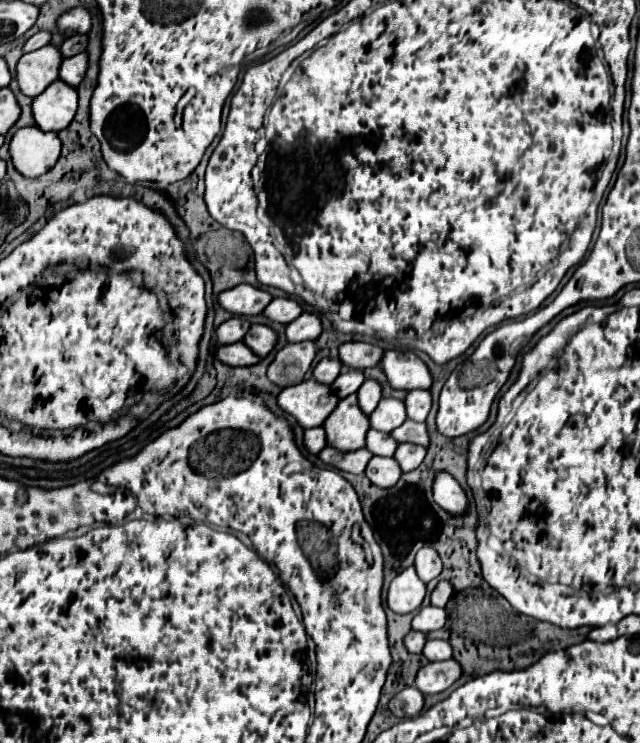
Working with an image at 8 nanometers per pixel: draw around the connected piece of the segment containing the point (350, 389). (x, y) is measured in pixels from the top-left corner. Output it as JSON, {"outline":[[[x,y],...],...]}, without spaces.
{"outline":[[[346,370],[330,386],[332,386],[332,390],[336,390],[338,398],[346,398],[348,394],[354,394],[362,382],[364,382],[364,376],[360,370]]]}

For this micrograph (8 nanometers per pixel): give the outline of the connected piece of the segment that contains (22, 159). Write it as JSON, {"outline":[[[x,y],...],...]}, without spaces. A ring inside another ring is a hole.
{"outline":[[[26,126],[14,132],[8,152],[14,168],[24,178],[38,178],[56,164],[60,156],[60,140],[54,132]]]}

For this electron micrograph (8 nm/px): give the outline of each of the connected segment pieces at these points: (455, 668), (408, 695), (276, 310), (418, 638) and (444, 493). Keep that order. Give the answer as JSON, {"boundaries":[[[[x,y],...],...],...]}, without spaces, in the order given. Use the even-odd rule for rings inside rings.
{"boundaries":[[[[456,660],[430,662],[418,670],[414,686],[422,694],[438,694],[450,688],[460,678],[460,674],[460,664]]],[[[404,688],[402,692],[398,692],[390,702],[388,702],[388,710],[396,716],[396,718],[412,718],[422,710],[424,704],[424,696],[414,688]]],[[[274,298],[262,314],[274,322],[288,324],[302,314],[302,306],[294,298]]],[[[414,630],[404,638],[404,646],[412,654],[420,654],[424,648],[424,642],[426,642],[426,636],[422,632],[414,632]]],[[[438,470],[434,484],[432,484],[432,494],[434,500],[450,514],[464,514],[464,510],[468,508],[468,498],[464,494],[464,490],[458,486],[458,482],[454,480],[452,474],[448,474],[446,470]]]]}

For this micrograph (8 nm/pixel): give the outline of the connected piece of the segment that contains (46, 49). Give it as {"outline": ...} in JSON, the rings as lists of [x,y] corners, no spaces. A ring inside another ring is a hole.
{"outline":[[[42,46],[40,50],[24,54],[16,64],[16,80],[20,92],[26,96],[38,96],[46,90],[56,78],[62,56],[56,46]]]}

